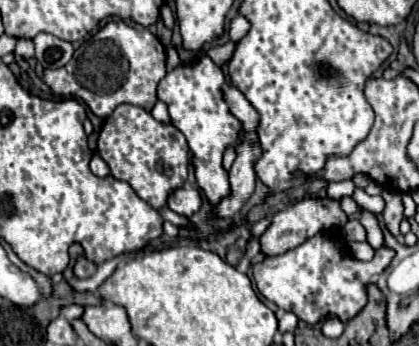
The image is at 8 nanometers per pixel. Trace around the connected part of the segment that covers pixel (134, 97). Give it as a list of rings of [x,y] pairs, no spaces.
[[[112,20],[80,44],[74,58],[56,70],[44,72],[44,82],[60,98],[82,100],[84,106],[100,118],[108,118],[120,104],[136,104],[152,110],[158,82],[166,76],[166,50],[162,42],[148,30],[136,28],[122,20]]]

